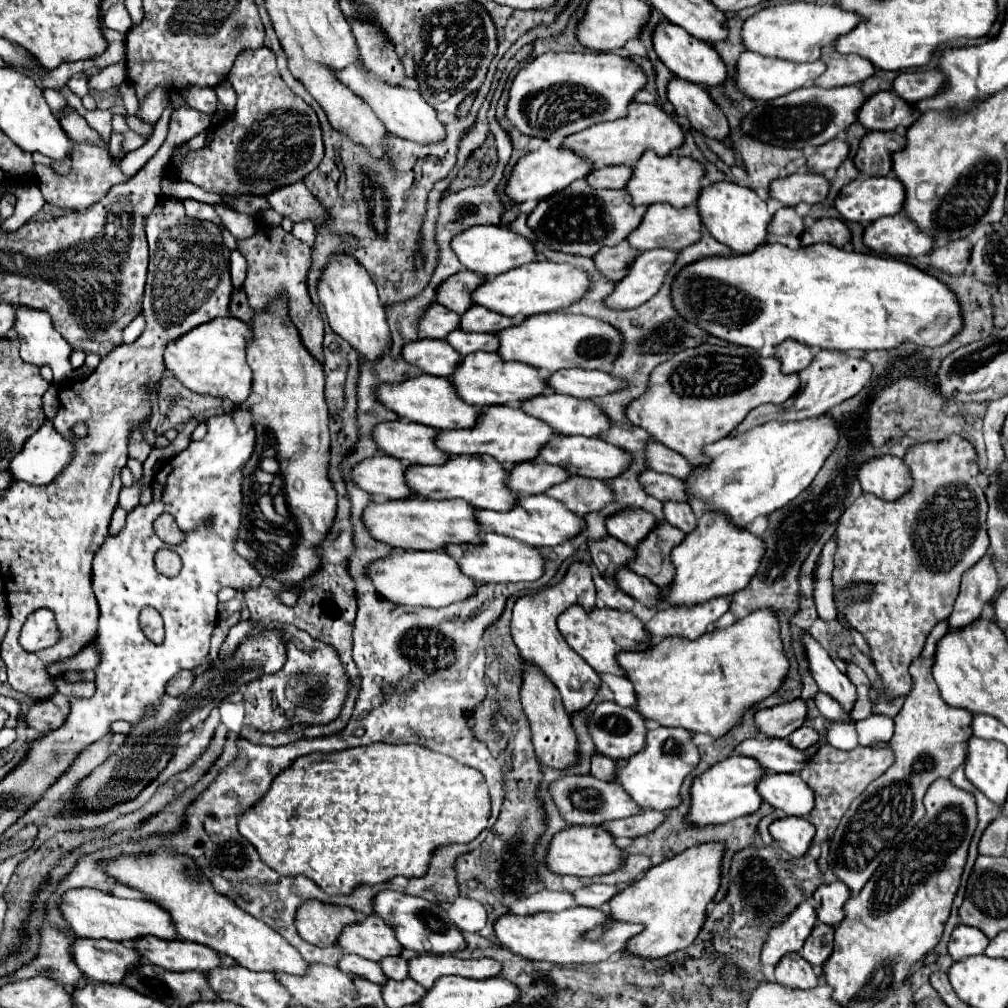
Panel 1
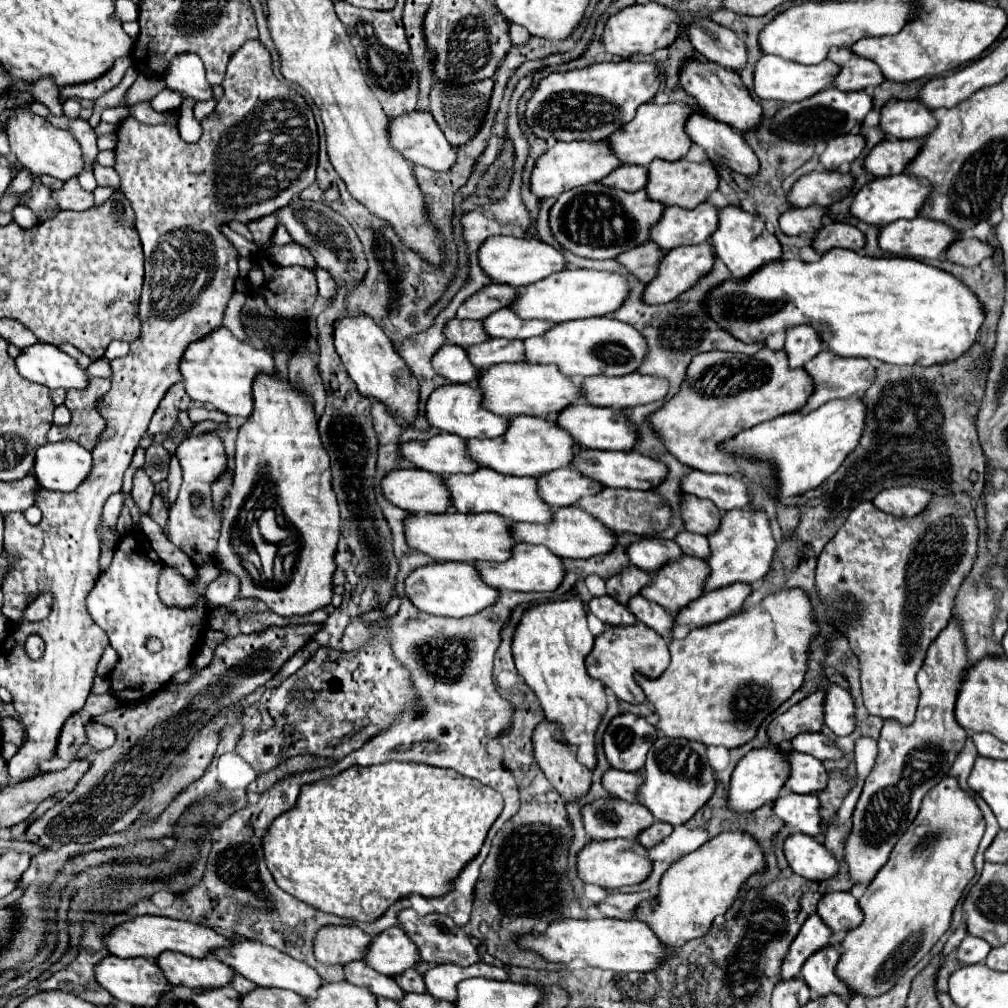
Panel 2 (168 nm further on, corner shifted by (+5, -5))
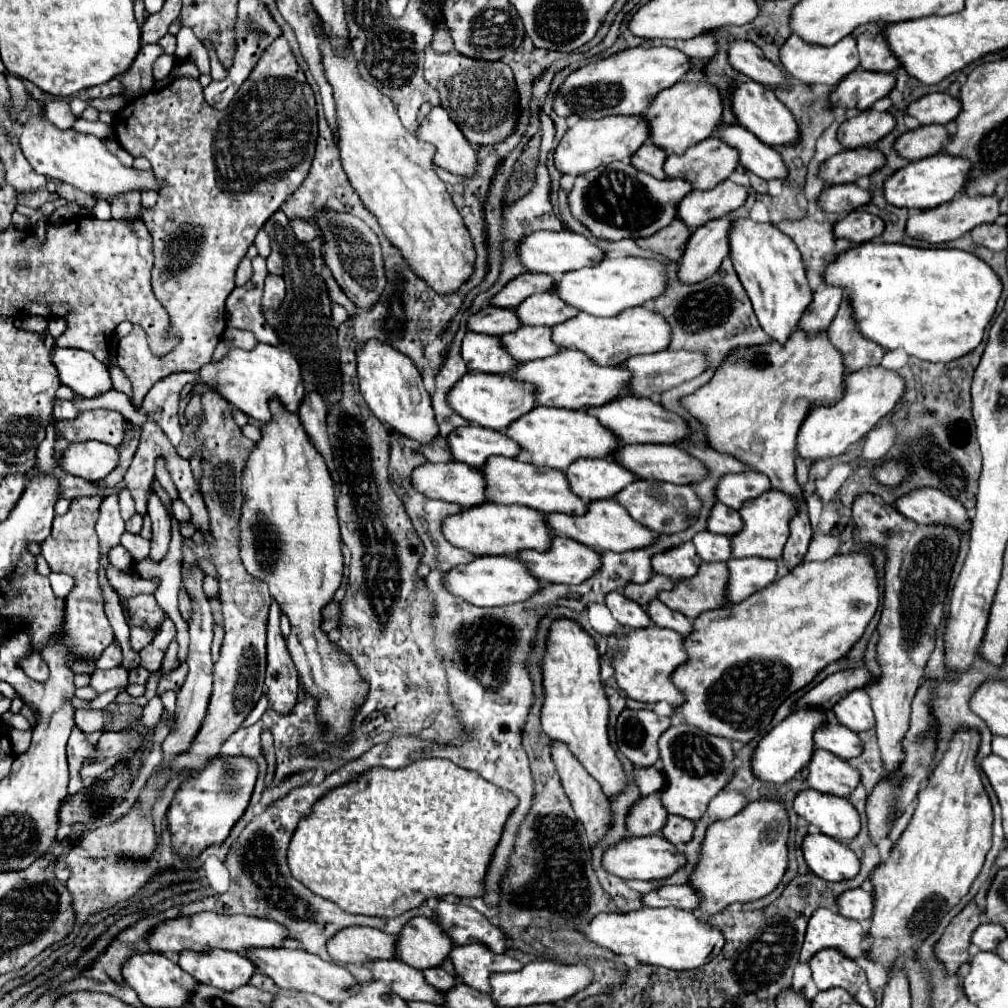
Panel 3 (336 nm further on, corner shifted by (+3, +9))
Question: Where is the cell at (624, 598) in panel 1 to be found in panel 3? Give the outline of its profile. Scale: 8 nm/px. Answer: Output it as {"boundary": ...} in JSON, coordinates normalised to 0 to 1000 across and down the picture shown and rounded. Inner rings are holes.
{"boundary":[[[616,587],[602,589],[600,599],[602,599],[602,603],[608,609],[608,613],[614,619],[618,619],[622,623],[640,623],[640,621],[644,621],[642,607],[632,597],[620,593]]]}

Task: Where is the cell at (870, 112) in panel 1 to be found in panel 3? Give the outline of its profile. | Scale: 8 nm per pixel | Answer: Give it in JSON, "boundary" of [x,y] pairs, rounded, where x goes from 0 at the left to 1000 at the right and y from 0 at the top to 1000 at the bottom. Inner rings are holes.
{"boundary":[[[939,91],[918,93],[900,105],[900,113],[910,117],[912,123],[941,123],[951,109],[951,99]]]}

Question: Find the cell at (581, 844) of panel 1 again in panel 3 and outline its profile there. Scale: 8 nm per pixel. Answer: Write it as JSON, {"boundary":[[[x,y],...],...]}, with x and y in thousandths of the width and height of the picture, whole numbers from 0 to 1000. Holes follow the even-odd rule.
{"boundary":[[[632,829],[632,831],[620,831],[604,841],[600,841],[596,851],[598,861],[614,871],[630,871],[630,873],[656,873],[666,869],[674,859],[680,857],[678,845],[668,839],[658,829]]]}

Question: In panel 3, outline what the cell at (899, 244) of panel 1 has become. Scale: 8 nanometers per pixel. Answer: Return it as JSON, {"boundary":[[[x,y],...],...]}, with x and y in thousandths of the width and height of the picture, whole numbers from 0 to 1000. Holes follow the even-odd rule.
{"boundary":[[[953,192],[939,202],[934,202],[934,204],[928,204],[928,206],[922,206],[922,208],[902,214],[900,224],[898,224],[898,232],[904,236],[918,238],[922,242],[934,242],[934,240],[941,240],[941,238],[947,238],[947,236],[959,232],[961,228],[965,228],[971,222],[985,220],[991,212],[993,212],[991,210],[991,196],[987,192],[985,194],[965,194],[965,196],[959,196]]]}

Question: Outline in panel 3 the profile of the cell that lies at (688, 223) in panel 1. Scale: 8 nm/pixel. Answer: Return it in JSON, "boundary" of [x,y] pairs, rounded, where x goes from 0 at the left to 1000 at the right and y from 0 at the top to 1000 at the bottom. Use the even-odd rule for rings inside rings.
{"boundary":[[[719,179],[705,188],[684,190],[676,204],[672,204],[672,216],[676,216],[684,226],[697,224],[703,218],[721,214],[723,210],[737,204],[741,196],[741,187]]]}

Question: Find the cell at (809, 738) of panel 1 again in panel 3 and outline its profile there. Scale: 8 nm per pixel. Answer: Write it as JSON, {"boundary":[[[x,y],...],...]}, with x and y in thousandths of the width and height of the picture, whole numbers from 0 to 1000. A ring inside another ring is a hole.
{"boundary":[[[820,716],[820,718],[813,720],[809,724],[807,734],[809,734],[811,742],[822,744],[822,746],[826,746],[828,750],[832,750],[836,754],[842,754],[842,752],[854,748],[852,730],[846,724],[832,718],[832,716]]]}

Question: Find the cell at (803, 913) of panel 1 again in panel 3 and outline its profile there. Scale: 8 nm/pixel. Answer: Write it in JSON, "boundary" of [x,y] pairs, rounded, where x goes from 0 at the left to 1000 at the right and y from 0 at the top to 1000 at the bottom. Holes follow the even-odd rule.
{"boundary":[[[820,901],[809,903],[801,917],[793,954],[801,954],[814,940],[832,940],[838,948],[848,952],[858,946],[858,929],[860,925],[850,913],[840,913]]]}

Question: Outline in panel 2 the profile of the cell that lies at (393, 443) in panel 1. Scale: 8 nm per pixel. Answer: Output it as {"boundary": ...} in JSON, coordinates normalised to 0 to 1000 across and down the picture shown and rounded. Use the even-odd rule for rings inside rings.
{"boundary":[[[434,431],[426,438],[404,438],[398,442],[398,450],[414,464],[436,472],[467,470],[477,464],[463,450],[463,437],[451,431]]]}

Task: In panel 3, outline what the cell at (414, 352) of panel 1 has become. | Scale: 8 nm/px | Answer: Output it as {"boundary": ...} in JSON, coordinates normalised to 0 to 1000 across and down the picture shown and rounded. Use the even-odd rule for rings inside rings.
{"boundary":[[[463,329],[457,341],[457,355],[467,369],[507,369],[513,359],[499,347],[493,333]]]}

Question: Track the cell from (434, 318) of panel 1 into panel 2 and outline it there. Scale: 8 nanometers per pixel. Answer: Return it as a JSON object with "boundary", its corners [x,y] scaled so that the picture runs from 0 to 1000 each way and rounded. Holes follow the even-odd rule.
{"boundary":[[[447,317],[441,325],[441,333],[445,339],[455,341],[459,345],[483,339],[487,333],[481,329],[477,317]]]}

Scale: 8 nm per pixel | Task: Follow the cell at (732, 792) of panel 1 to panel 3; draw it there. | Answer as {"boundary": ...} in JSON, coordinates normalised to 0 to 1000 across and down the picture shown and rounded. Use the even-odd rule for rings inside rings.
{"boundary":[[[791,704],[787,708],[783,708],[777,716],[773,716],[767,724],[763,724],[751,738],[751,742],[747,744],[747,752],[745,752],[745,762],[747,762],[747,770],[751,774],[757,776],[767,776],[767,778],[777,778],[781,774],[785,774],[801,756],[803,750],[807,748],[809,740],[807,740],[807,726],[818,718],[822,714],[820,706],[816,704]]]}

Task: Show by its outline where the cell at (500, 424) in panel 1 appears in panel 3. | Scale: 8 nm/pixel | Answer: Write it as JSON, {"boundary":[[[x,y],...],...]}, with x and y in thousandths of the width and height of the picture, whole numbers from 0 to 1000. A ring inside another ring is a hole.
{"boundary":[[[531,403],[525,411],[519,411],[499,427],[521,450],[527,452],[529,462],[541,462],[551,466],[561,466],[572,454],[602,454],[606,452],[614,437],[610,431],[594,421],[592,415],[580,411],[580,407],[561,407],[561,405],[541,405]]]}

